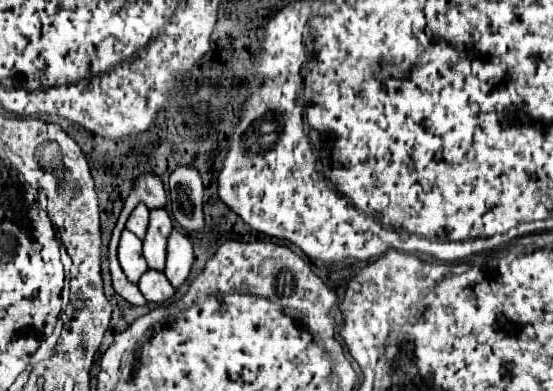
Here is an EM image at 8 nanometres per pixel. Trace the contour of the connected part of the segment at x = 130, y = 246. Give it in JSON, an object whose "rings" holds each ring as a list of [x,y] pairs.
{"rings":[[[124,229],[120,237],[120,245],[118,245],[118,261],[120,261],[122,271],[132,283],[138,283],[140,275],[148,269],[140,249],[142,249],[142,241],[134,233]]]}

